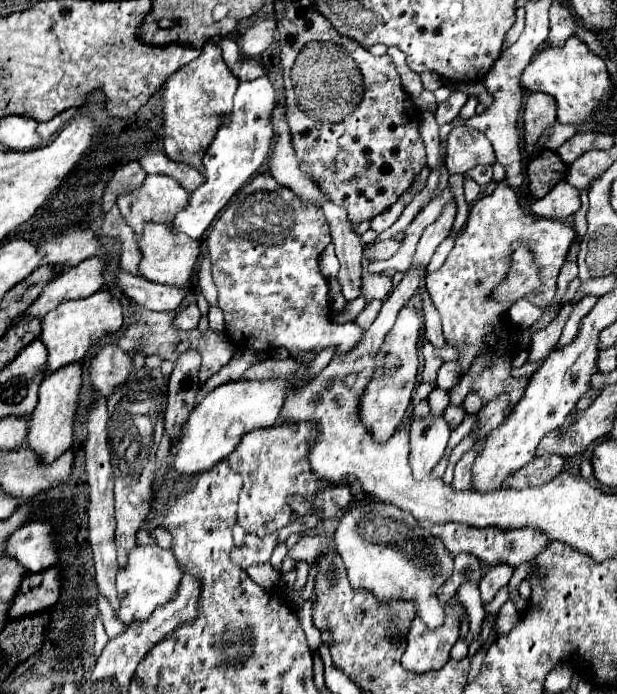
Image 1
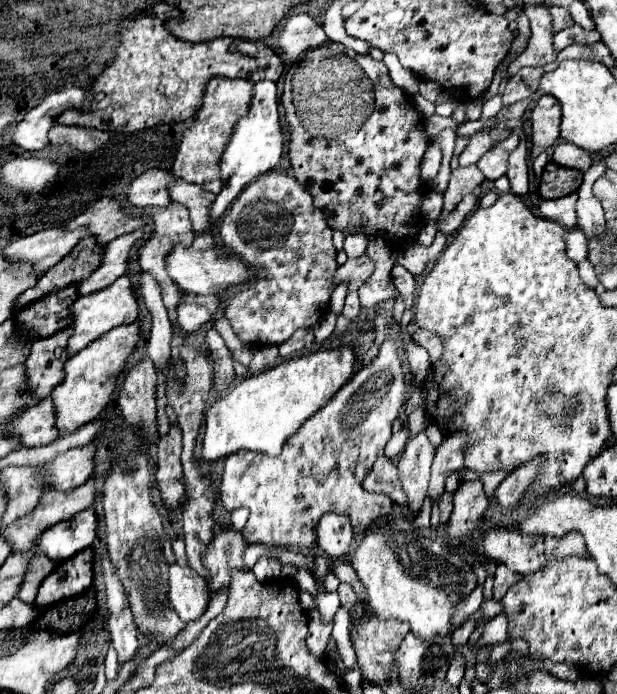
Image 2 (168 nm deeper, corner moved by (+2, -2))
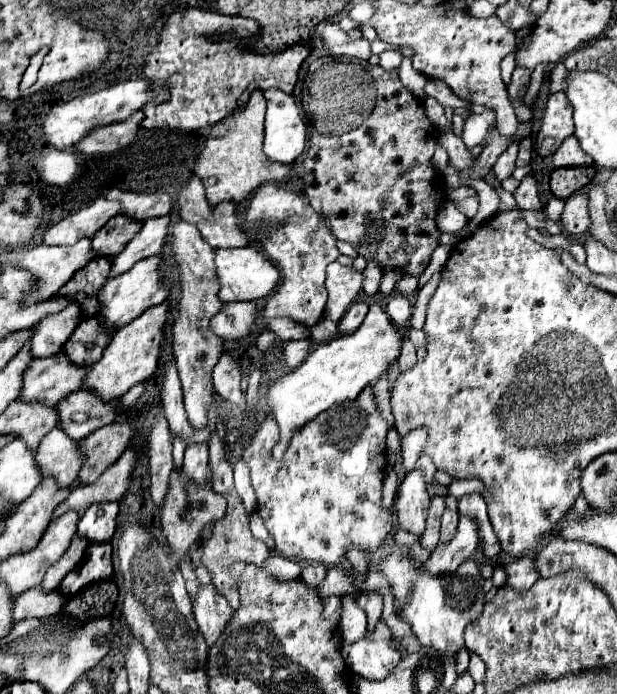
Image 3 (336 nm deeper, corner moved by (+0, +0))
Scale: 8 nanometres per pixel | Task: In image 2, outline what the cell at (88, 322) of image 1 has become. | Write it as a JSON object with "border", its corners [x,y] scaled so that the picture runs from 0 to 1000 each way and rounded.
{"border":[[[198,398],[194,403],[188,403],[185,409],[178,409],[175,415],[165,415],[162,421],[143,424],[143,427],[130,427],[113,438],[113,455],[120,458],[113,473],[117,473],[117,484],[110,487],[110,510],[120,513],[126,510],[133,501],[139,501],[149,490],[156,490],[159,484],[172,481],[175,476],[198,470],[198,467],[211,467],[220,461],[224,455],[224,435],[214,424],[214,412],[207,398]]]}

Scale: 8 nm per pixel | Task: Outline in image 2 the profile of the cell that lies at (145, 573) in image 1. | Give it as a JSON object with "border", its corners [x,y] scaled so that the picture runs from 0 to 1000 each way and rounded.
{"border":[[[272,813],[272,873],[298,893],[318,893],[321,888],[327,888],[327,882],[337,873],[337,847],[331,847],[331,833],[321,830],[311,818],[305,816],[292,816],[292,813]]]}

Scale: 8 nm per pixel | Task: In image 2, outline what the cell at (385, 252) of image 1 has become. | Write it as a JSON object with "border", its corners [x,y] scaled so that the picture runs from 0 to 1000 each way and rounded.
{"border":[[[587,366],[587,369],[580,369],[580,372],[564,372],[561,380],[548,383],[548,389],[545,389],[545,395],[541,395],[541,412],[551,409],[554,403],[564,403],[564,406],[567,406],[564,418],[583,415],[587,406],[590,406],[593,401],[600,401],[603,392],[606,392],[606,378],[600,375],[596,366]]]}

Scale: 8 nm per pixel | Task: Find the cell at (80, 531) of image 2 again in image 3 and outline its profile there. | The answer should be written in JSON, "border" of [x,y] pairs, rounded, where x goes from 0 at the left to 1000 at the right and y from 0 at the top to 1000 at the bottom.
{"border":[[[194,723],[149,726],[126,752],[126,769],[146,781],[175,781],[191,758]]]}

